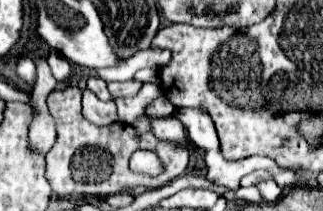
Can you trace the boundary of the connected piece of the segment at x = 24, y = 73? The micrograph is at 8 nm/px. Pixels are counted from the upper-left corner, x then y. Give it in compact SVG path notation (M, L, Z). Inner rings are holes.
M22 55L22 57L18 57L18 75L22 77L22 81L26 81L28 85L32 85L34 83L34 75L36 75L36 71L34 71L34 63L32 63L32 59L28 57L28 55Z

